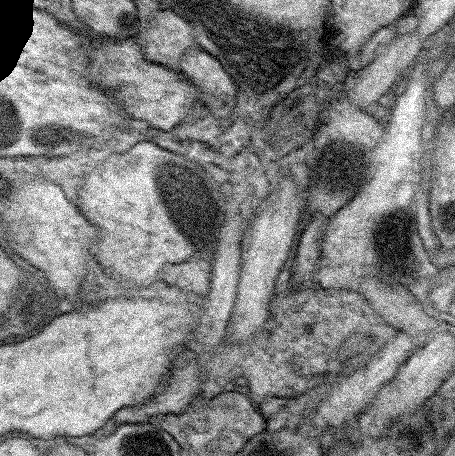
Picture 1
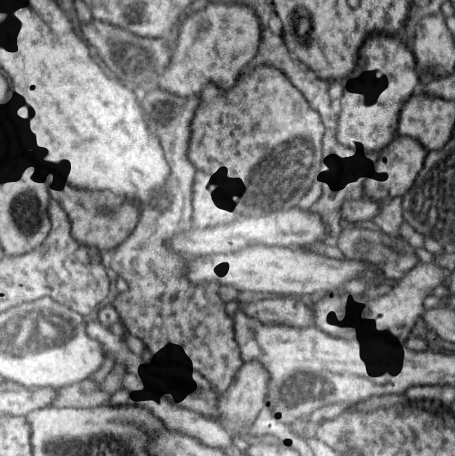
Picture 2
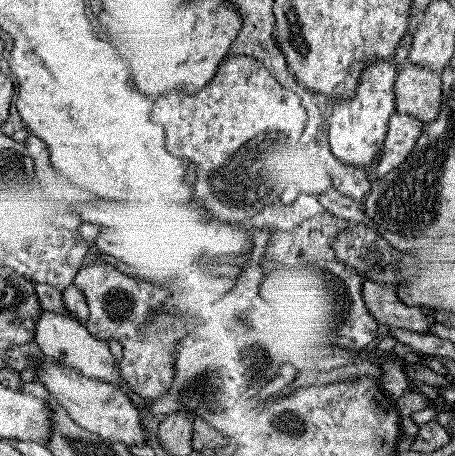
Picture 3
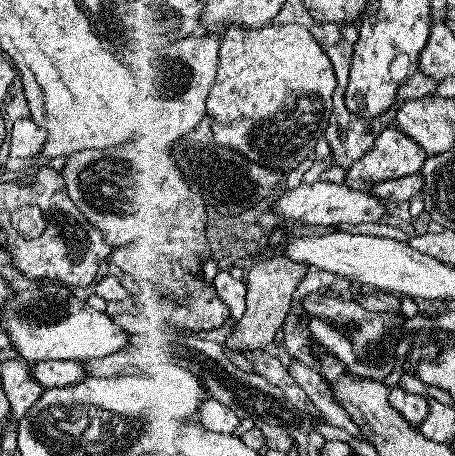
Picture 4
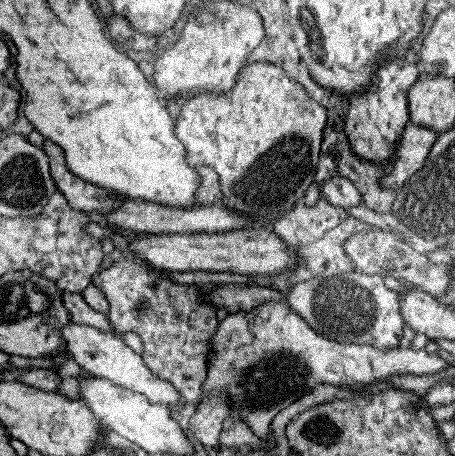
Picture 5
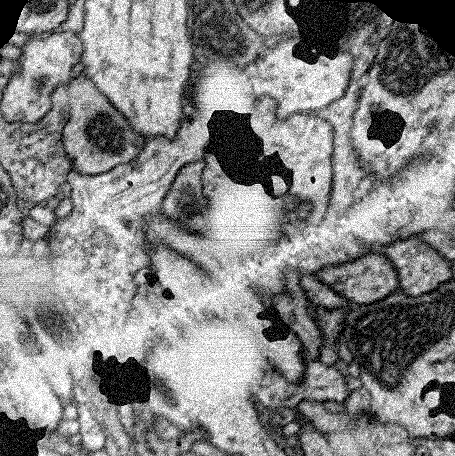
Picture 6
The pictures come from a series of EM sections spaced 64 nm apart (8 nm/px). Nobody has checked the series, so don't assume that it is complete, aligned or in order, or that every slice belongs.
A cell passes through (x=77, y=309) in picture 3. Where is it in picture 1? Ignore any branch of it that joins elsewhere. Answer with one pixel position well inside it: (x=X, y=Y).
(x=274, y=403)

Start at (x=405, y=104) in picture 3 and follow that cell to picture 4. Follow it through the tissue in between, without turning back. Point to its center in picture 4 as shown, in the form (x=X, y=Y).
(x=432, y=121)

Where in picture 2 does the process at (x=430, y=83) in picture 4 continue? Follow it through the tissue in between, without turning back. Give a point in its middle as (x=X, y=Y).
(x=451, y=87)

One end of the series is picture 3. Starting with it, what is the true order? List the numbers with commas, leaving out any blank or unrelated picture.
3, 5, 1, 2, 6, 4

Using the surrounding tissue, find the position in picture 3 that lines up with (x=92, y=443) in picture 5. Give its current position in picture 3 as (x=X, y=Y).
(x=68, y=440)

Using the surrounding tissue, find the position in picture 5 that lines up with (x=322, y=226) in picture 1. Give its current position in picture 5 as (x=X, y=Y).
(x=283, y=304)

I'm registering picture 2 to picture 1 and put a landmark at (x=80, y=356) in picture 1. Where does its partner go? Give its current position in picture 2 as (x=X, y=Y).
(x=98, y=121)

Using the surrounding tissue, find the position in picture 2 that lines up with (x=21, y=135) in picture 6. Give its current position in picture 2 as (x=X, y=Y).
(x=44, y=261)

